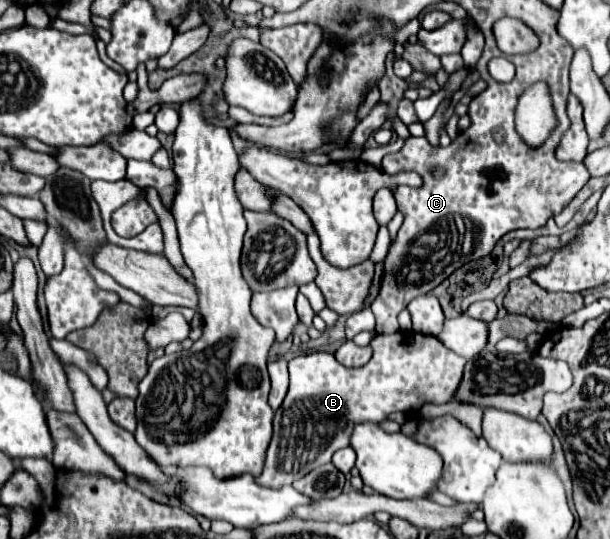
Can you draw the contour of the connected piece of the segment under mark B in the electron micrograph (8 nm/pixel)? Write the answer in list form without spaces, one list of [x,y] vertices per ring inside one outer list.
[[[415,331],[377,335],[371,341],[371,347],[373,357],[363,367],[345,367],[327,351],[299,355],[289,361],[291,371],[289,393],[275,413],[273,439],[269,443],[263,473],[257,477],[257,483],[261,483],[263,487],[283,487],[285,483],[291,485],[295,479],[301,479],[309,471],[329,463],[331,455],[337,449],[349,445],[351,431],[357,423],[363,421],[381,423],[383,419],[387,419],[389,413],[395,411],[413,413],[417,411],[417,407],[425,403],[447,403],[453,397],[453,391],[457,391],[457,383],[461,383],[461,375],[467,363],[467,359],[461,359],[461,355],[449,351],[437,337],[421,335]]]

